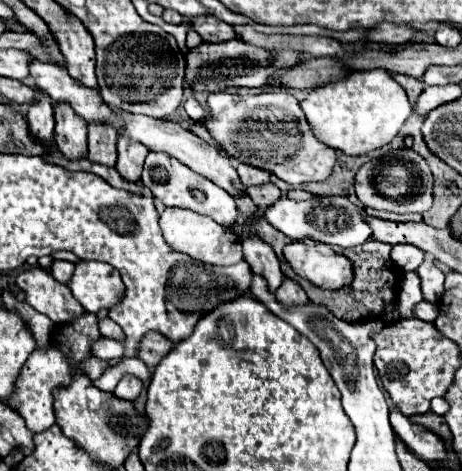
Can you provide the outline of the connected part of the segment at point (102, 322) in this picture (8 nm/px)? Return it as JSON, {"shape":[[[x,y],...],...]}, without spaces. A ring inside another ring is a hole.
{"shape":[[[109,317],[100,319],[98,321],[98,326],[102,336],[106,336],[117,341],[124,340],[124,333],[121,327]]]}

